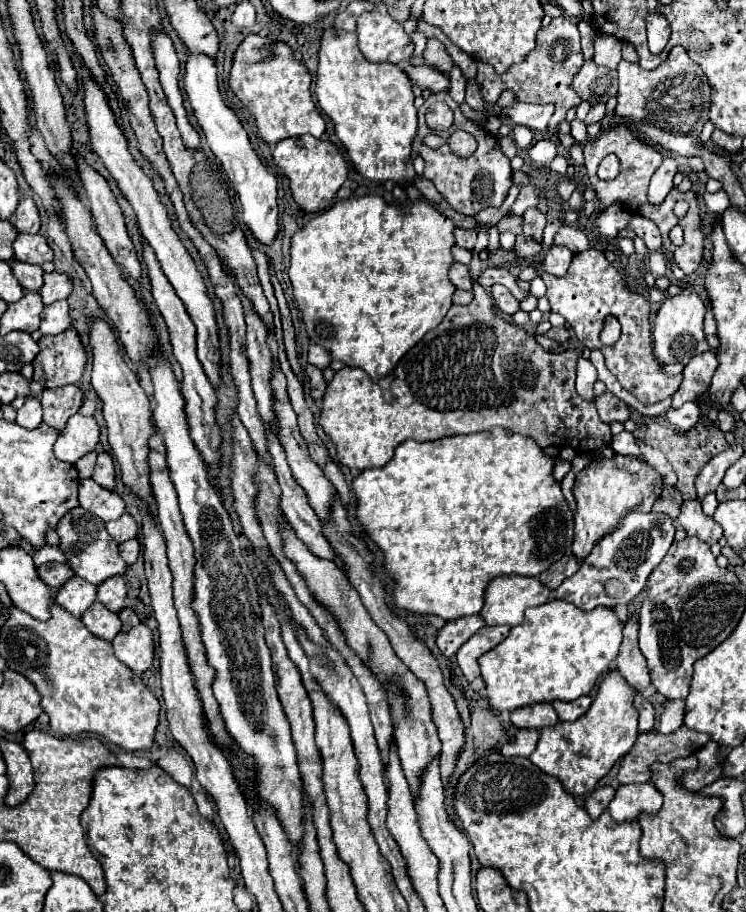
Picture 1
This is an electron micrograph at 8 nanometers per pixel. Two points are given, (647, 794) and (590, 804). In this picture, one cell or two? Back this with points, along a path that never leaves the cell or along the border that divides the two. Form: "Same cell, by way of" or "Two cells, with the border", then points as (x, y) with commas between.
Two cells, with the border (608, 810), (609, 803), (613, 800), (616, 790)

